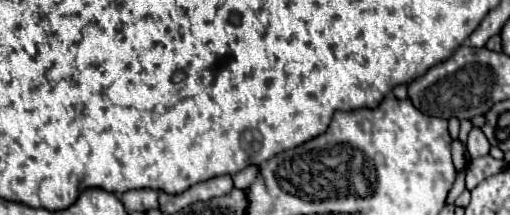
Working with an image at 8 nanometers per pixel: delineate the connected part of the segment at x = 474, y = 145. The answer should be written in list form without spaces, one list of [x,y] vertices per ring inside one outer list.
[[[480,128],[470,130],[468,140],[466,140],[466,148],[468,148],[470,158],[486,156],[490,152],[490,144],[488,144],[488,140],[486,140],[486,136],[484,136],[484,132]]]

